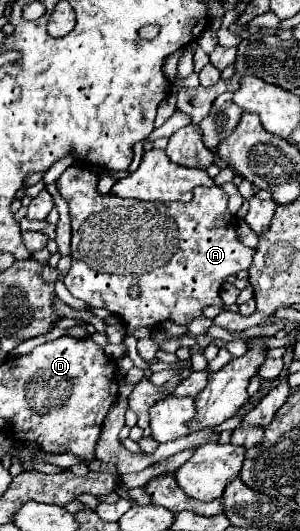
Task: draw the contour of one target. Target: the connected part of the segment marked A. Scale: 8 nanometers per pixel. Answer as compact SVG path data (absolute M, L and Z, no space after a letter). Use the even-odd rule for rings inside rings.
M68 167L60 179L56 181L58 185L58 191L60 195L66 199L68 207L70 207L70 217L72 217L72 267L68 271L68 275L64 277L64 285L66 289L86 301L92 309L94 307L102 307L102 309L108 309L112 311L114 315L118 315L126 327L130 329L138 329L138 327L158 327L162 325L164 321L172 321L176 325L188 325L194 317L200 317L202 315L202 309L204 307L210 307L210 305L216 305L216 307L222 307L222 299L220 299L220 289L224 285L224 277L228 275L234 275L234 273L240 273L242 269L248 269L250 263L252 263L252 257L254 257L254 249L248 249L240 243L238 239L238 233L236 233L236 227L238 227L238 219L234 215L230 215L228 211L228 197L226 193L218 187L218 185L212 185L212 187L198 187L198 191L194 191L194 199L190 203L150 203L150 201L136 201L136 199L122 199L118 195L102 195L98 193L98 175L94 175L88 167ZM132 283L140 283L140 289L142 289L142 295L140 299L132 299L128 295L128 289Z

